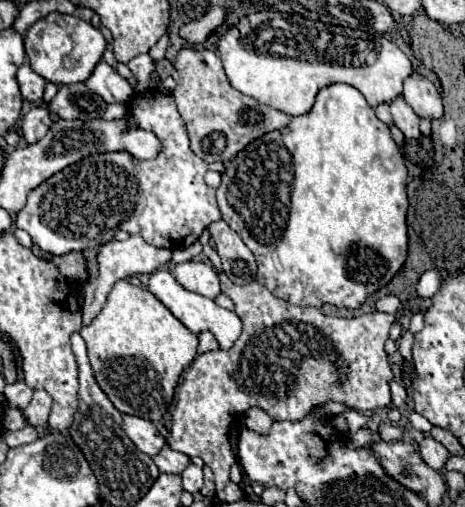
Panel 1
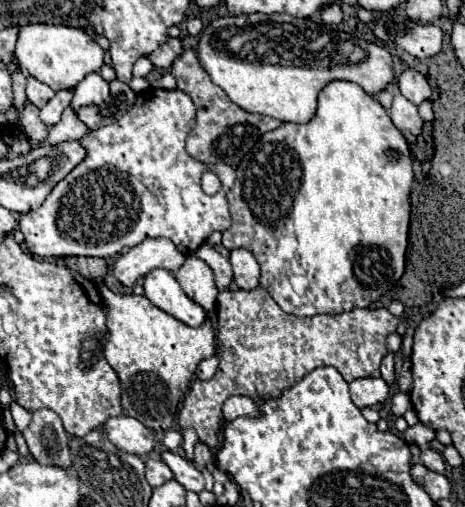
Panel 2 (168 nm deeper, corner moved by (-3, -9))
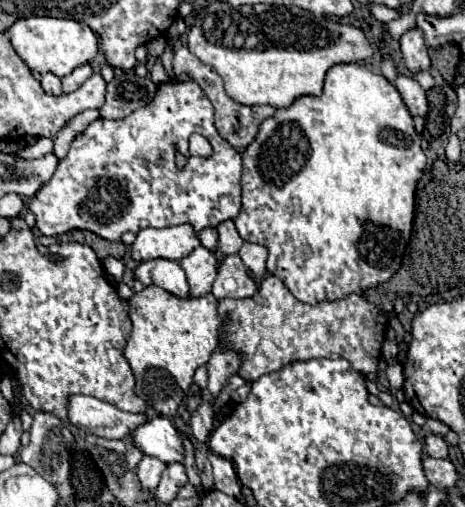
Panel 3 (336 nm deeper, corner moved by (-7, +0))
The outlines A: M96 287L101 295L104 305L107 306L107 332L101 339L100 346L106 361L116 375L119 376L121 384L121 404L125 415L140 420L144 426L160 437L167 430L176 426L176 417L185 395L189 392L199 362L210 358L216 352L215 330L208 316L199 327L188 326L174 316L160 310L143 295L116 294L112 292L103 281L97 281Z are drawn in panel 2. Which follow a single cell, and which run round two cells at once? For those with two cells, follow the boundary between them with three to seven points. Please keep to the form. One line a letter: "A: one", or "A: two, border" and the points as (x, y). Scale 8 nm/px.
A: one

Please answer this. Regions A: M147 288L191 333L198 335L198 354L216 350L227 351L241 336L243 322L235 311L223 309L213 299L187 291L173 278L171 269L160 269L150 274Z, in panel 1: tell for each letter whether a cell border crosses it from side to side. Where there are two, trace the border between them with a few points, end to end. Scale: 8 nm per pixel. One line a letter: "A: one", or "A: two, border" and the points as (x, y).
A: two, border (198, 335), (204, 330), (209, 331), (216, 340), (218, 349)

